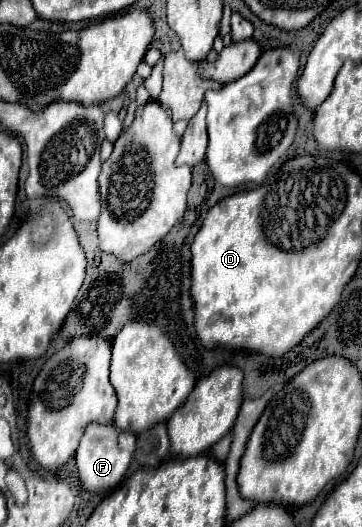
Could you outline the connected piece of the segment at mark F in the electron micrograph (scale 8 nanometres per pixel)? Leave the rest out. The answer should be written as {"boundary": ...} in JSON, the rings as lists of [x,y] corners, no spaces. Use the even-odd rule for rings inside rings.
{"boundary":[[[112,424],[88,426],[88,430],[84,432],[80,446],[76,450],[76,464],[78,464],[78,474],[80,474],[82,486],[90,492],[108,492],[108,490],[116,488],[122,482],[122,478],[130,466],[134,446],[136,446],[134,432],[120,432]]]}

